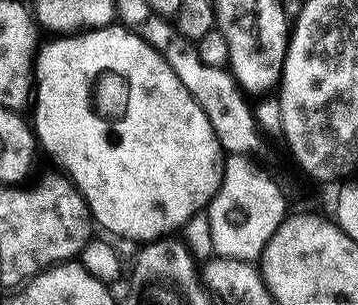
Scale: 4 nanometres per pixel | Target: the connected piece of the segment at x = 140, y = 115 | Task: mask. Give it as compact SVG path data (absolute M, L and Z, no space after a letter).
M122 25L109 27L97 27L84 29L78 33L67 33L62 37L55 37L52 43L44 42L40 48L36 70L33 75L33 107L35 103L35 123L33 119L33 134L40 148L47 150L49 154L55 155L62 170L68 179L74 183L83 199L87 202L87 208L91 211L92 220L104 227L106 234L119 239L129 239L135 245L153 243L156 239L162 239L175 233L178 227L183 227L195 214L202 212L210 204L211 198L219 192L223 184L223 164L225 152L220 147L213 125L209 125L209 117L197 105L197 101L181 85L181 77L173 73L173 69L165 61L163 55L157 53L139 35L134 35Z

